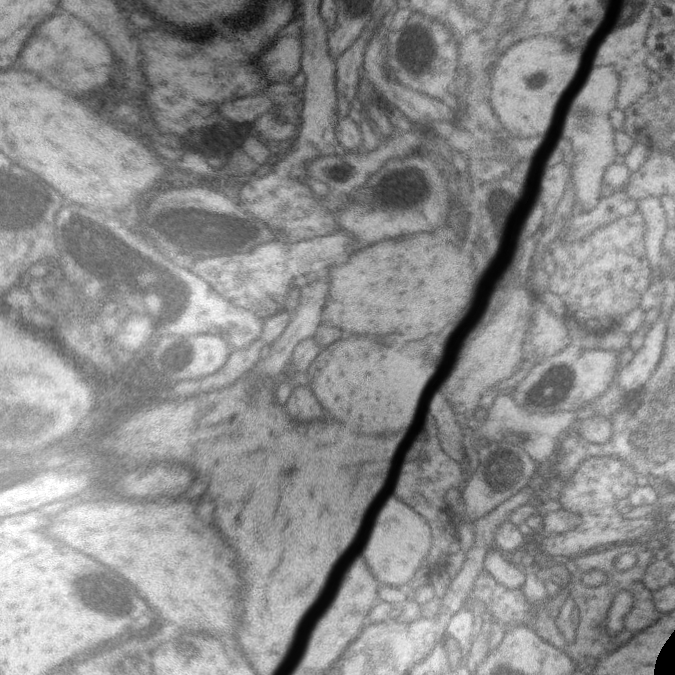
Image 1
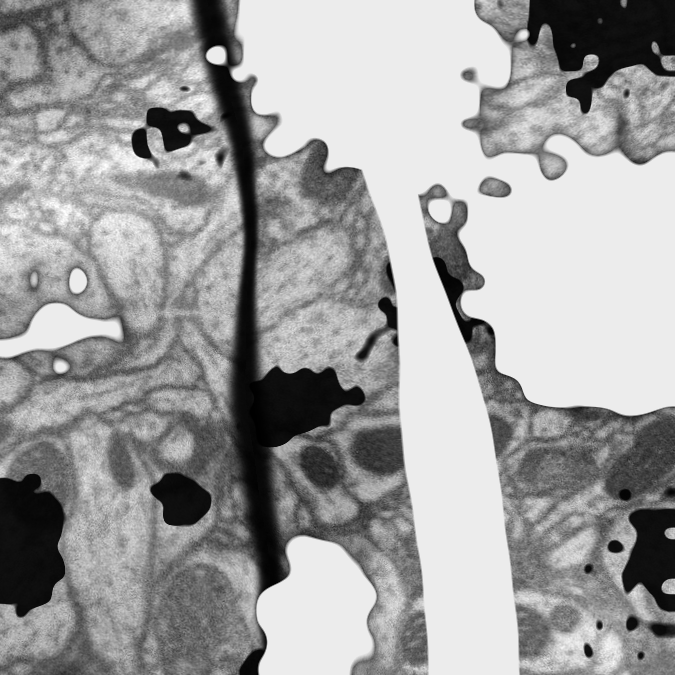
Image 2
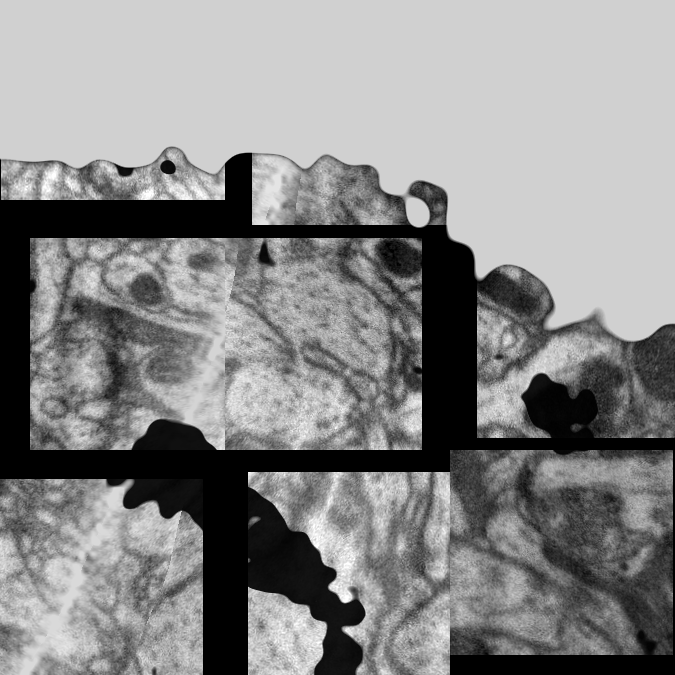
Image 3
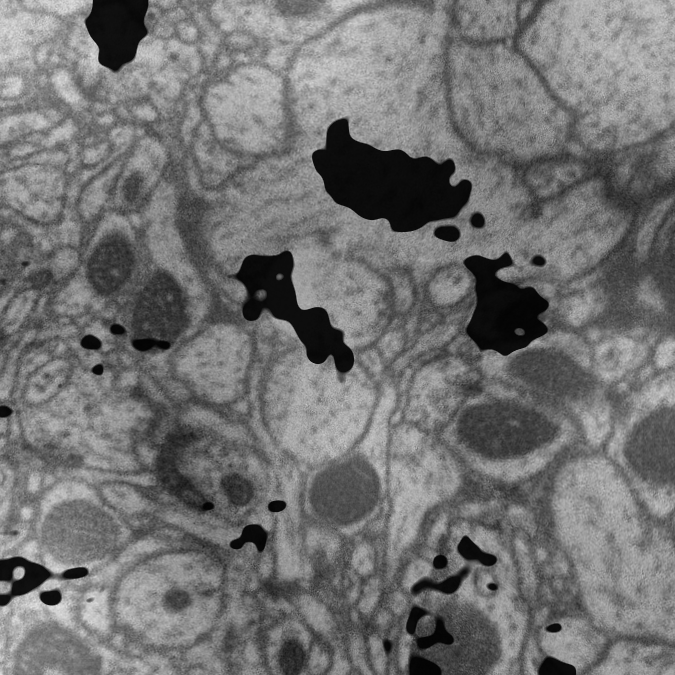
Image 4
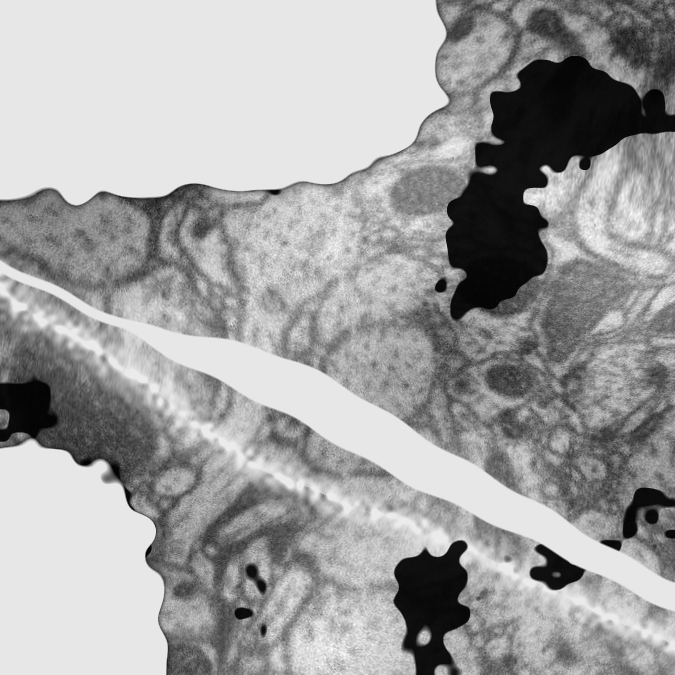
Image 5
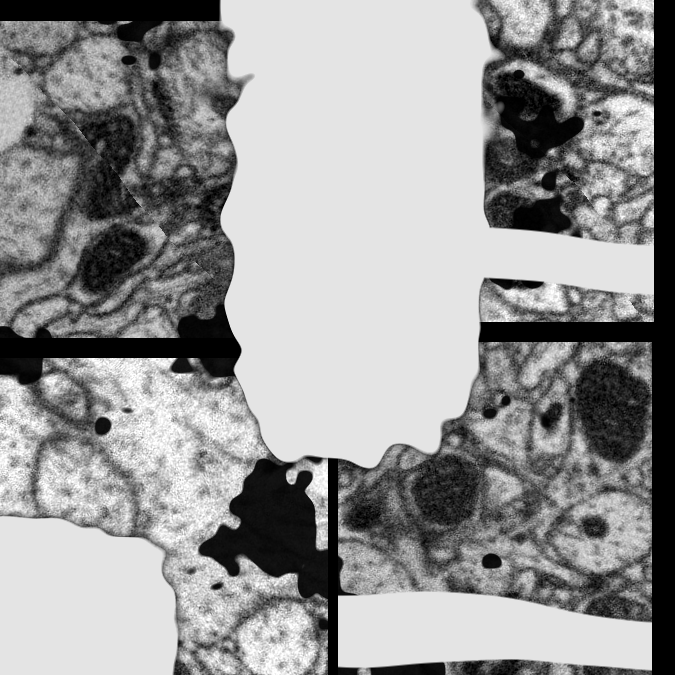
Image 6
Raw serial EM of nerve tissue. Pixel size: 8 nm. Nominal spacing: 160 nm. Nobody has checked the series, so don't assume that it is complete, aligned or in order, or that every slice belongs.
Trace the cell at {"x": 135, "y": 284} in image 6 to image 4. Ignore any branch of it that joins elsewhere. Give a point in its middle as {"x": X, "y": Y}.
{"x": 96, "y": 194}

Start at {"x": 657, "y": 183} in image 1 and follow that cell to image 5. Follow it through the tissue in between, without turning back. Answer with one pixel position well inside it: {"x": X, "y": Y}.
{"x": 594, "y": 213}

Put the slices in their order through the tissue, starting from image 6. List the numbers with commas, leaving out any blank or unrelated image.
6, 4, 1, 3, 2, 5

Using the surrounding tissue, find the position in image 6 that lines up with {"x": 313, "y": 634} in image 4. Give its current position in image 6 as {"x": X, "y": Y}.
{"x": 511, "y": 438}

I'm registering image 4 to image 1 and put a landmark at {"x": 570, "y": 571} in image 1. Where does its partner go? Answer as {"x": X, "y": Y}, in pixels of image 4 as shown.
{"x": 42, "y": 87}

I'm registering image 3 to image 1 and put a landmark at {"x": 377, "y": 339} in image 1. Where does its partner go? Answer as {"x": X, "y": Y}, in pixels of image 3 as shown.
{"x": 319, "y": 353}

